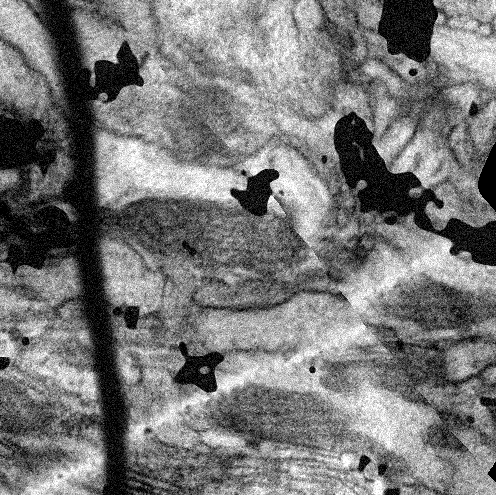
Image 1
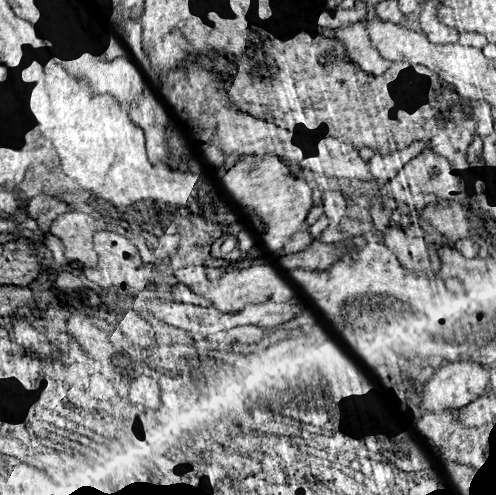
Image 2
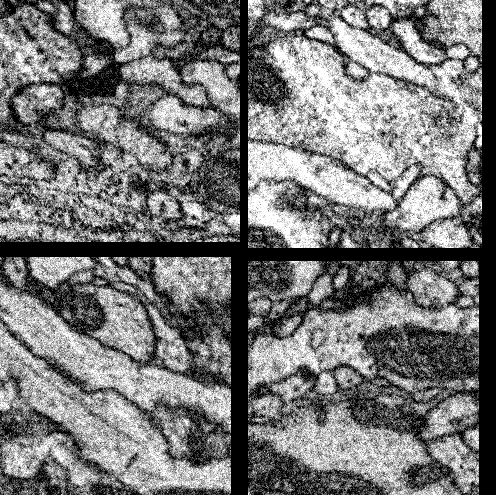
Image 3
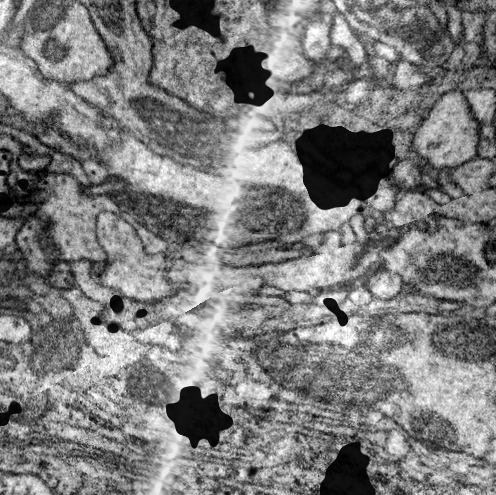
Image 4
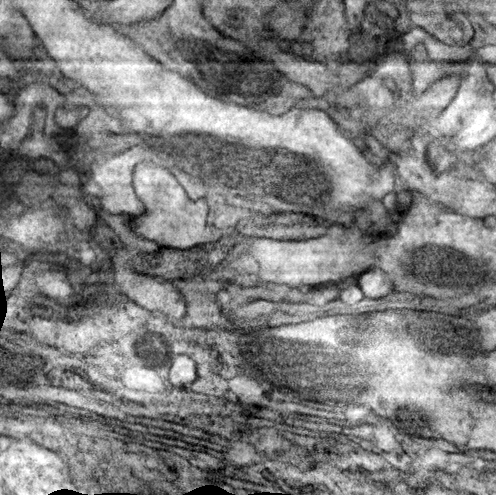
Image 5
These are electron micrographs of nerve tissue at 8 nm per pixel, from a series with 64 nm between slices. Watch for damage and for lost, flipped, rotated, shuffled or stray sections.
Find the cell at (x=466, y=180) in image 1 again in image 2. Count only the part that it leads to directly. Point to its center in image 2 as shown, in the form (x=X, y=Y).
(x=280, y=82)

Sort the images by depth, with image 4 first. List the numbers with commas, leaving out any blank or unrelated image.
4, 5, 1, 2, 3

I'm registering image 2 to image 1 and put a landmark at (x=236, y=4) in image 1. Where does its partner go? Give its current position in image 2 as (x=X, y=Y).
(x=216, y=47)

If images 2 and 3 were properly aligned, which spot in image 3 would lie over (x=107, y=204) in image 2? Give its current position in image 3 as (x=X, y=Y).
(x=131, y=492)

